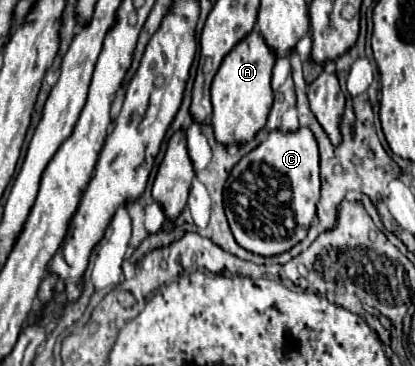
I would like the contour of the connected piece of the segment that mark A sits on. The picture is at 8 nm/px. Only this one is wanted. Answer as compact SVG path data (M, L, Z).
M254 29L248 33L222 61L214 81L212 81L212 127L220 143L228 145L232 141L244 143L250 141L264 125L272 107L272 51L264 47L264 39Z

